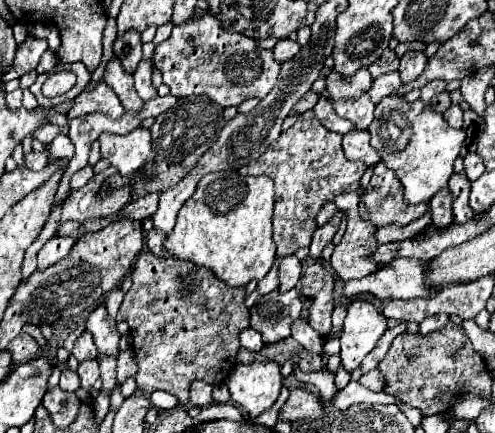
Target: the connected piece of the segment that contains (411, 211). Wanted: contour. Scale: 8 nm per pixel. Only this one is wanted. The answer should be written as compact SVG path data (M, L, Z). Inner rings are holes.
M379 162L373 168L367 192L359 202L359 212L363 220L369 220L379 228L387 224L405 226L411 220L423 216L427 212L427 204L405 204L403 188L397 174L383 162Z

